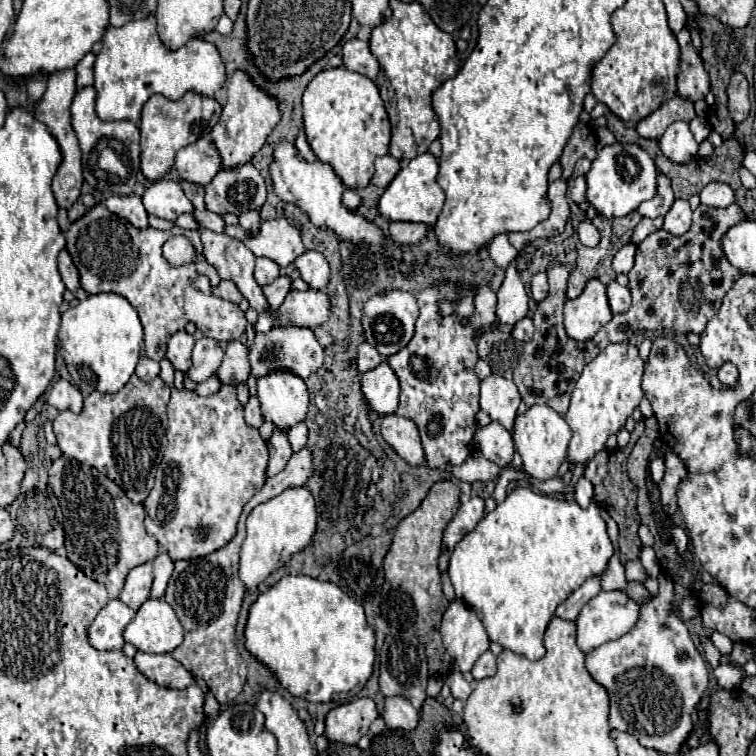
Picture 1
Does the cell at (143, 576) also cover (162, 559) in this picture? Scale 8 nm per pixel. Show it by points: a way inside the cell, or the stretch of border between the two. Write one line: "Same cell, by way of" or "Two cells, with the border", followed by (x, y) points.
Two cells, with the border (150, 597), (152, 583), (154, 580), (154, 568), (152, 567), (152, 562)

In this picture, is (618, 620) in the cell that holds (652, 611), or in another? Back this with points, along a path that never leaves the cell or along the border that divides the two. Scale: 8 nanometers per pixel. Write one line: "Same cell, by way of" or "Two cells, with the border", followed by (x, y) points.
Two cells, with the border (586, 653), (592, 652), (595, 648), (599, 648), (599, 646), (606, 644), (608, 641), (618, 640), (620, 637), (631, 632), (639, 621), (640, 605)

